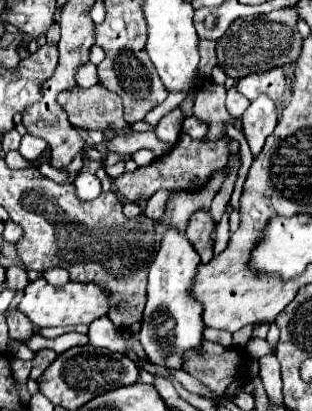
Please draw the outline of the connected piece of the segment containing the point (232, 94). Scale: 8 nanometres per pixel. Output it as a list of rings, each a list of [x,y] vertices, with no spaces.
[[[236,86],[234,88],[230,88],[228,90],[228,98],[226,98],[226,108],[228,108],[228,112],[230,112],[230,116],[236,120],[236,122],[240,122],[240,118],[242,118],[242,114],[244,114],[244,110],[248,108],[248,100],[242,96],[242,94],[238,94],[238,90],[236,90]]]

